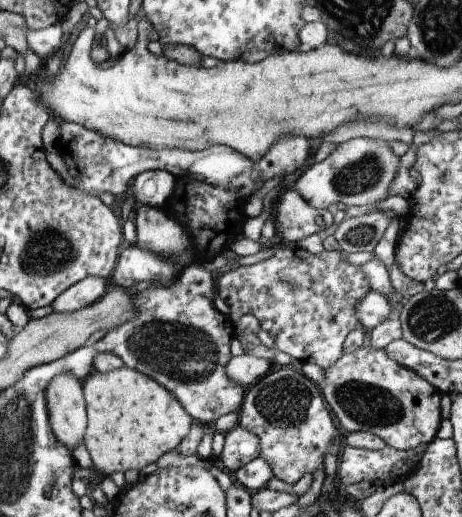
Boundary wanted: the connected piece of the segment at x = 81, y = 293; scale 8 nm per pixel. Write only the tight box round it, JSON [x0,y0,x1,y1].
[52,274,106,312]

